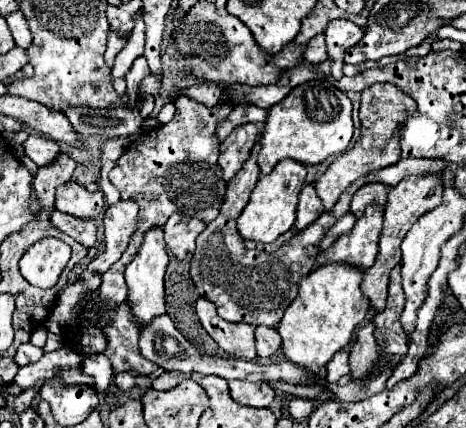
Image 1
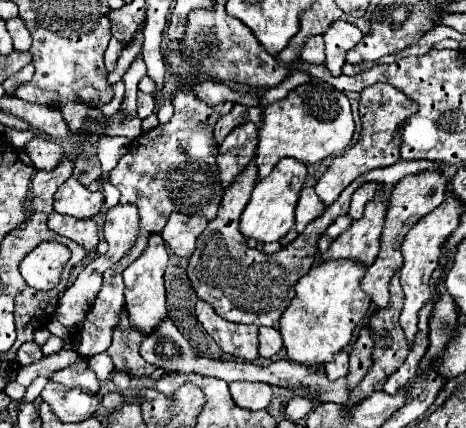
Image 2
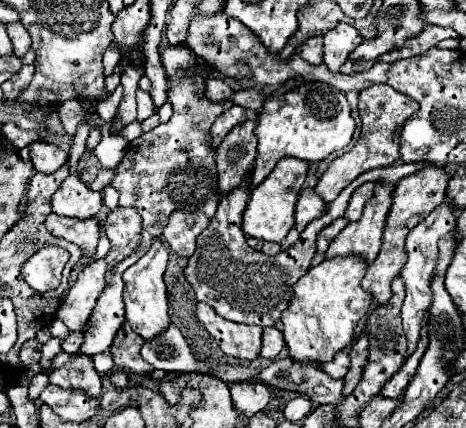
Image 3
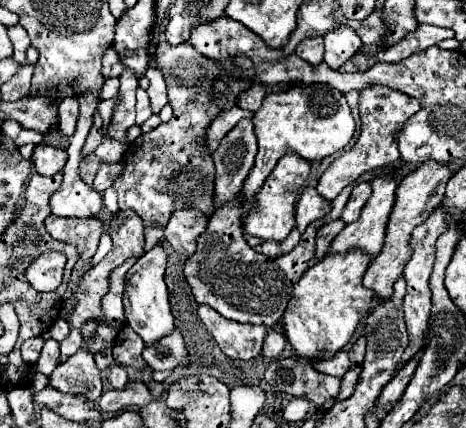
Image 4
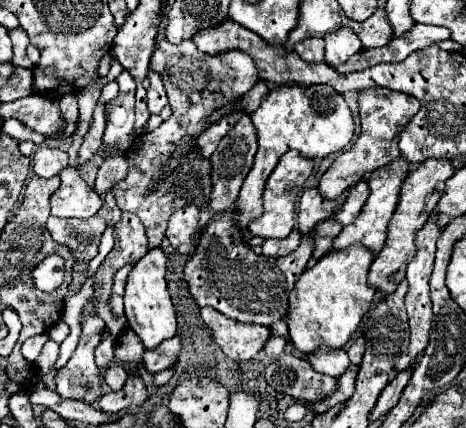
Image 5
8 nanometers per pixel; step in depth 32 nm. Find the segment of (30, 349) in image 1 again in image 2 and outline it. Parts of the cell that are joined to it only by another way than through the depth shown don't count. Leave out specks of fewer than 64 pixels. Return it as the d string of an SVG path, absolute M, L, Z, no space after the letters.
M24 342L18 350L18 364L20 366L28 366L28 364L34 364L42 358L42 350L36 342Z

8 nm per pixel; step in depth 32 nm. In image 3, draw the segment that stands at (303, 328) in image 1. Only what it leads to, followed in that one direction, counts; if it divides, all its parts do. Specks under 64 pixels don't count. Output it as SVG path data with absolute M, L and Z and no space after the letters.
M336 256L312 266L296 282L294 300L290 300L290 306L282 314L282 334L290 348L290 358L322 364L352 342L358 320L372 304L372 294L364 292L360 286L366 268L368 264L364 264L360 256Z

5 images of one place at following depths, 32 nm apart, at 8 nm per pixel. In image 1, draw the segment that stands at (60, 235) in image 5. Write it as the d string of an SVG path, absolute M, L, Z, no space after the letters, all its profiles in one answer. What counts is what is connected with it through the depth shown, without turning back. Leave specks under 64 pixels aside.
M54 210L50 214L50 224L54 228L58 228L60 232L68 234L70 238L74 238L76 242L80 242L86 248L92 248L96 244L96 224L94 220L80 220L68 214L62 214L58 210Z

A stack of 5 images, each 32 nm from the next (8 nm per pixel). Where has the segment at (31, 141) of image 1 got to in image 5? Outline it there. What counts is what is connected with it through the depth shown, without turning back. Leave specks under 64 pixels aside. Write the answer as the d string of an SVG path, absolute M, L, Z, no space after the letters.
M38 148L32 158L32 172L40 178L58 176L68 166L68 154L58 148Z

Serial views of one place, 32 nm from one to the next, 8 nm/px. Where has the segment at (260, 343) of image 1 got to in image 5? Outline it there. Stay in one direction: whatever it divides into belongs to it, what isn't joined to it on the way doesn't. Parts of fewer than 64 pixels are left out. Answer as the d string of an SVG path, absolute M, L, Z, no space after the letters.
M272 334L272 336L268 338L268 342L264 344L264 352L266 352L266 356L270 356L270 358L278 358L278 356L284 352L284 346L286 346L286 340Z

